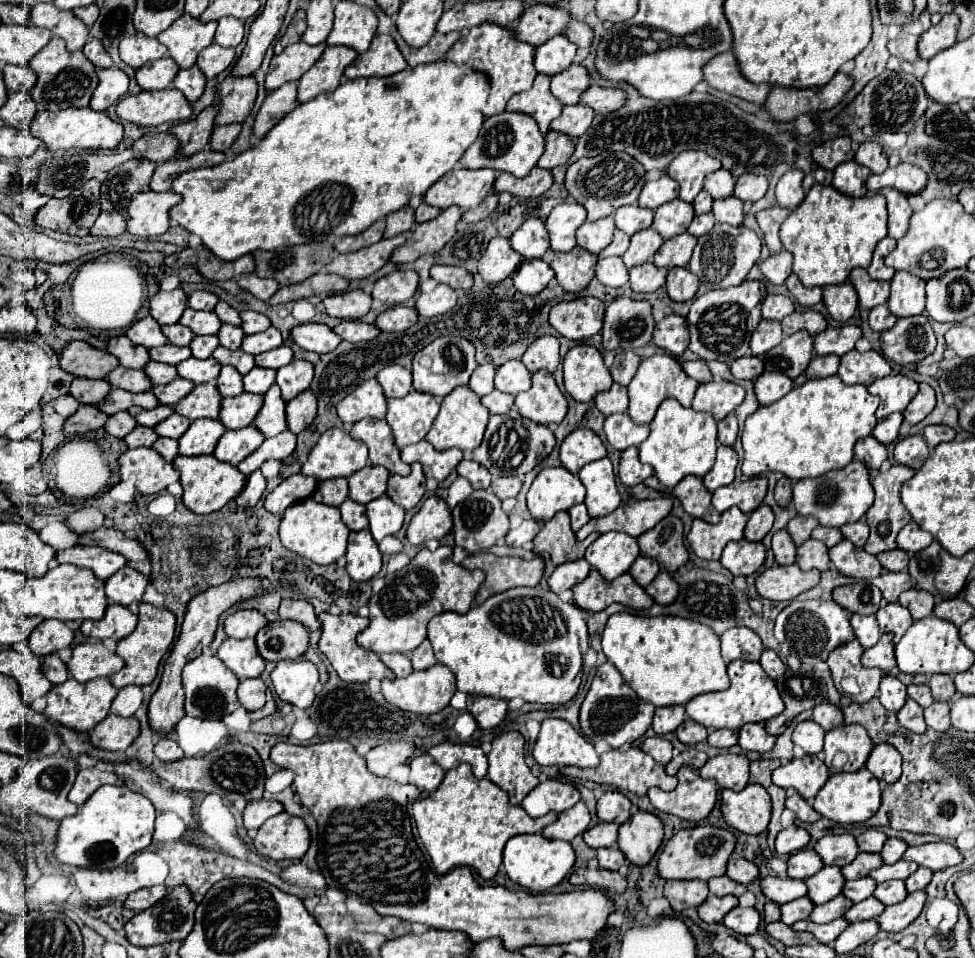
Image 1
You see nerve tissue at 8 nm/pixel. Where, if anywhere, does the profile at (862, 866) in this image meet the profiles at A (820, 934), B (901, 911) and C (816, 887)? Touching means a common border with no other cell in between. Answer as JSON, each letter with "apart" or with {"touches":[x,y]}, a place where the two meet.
{"A":"apart","B":"apart","C":{"touches":[842,875]}}

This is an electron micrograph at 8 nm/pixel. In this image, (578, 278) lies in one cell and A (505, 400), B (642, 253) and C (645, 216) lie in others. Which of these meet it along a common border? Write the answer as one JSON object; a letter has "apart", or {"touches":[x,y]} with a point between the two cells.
{"A":"apart","B":"apart","C":"apart"}

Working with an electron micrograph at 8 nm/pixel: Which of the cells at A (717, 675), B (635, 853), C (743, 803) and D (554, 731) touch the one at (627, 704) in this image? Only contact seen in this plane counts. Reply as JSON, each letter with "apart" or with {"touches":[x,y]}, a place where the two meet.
{"A":{"touches":[629,685]},"B":"apart","C":"apart","D":{"touches":[587,738]}}

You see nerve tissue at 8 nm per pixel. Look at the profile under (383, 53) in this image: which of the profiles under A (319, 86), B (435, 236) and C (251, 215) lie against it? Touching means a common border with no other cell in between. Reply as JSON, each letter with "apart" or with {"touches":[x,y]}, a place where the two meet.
{"A":{"touches":[347,66]},"B":"apart","C":{"touches":[376,76]}}

